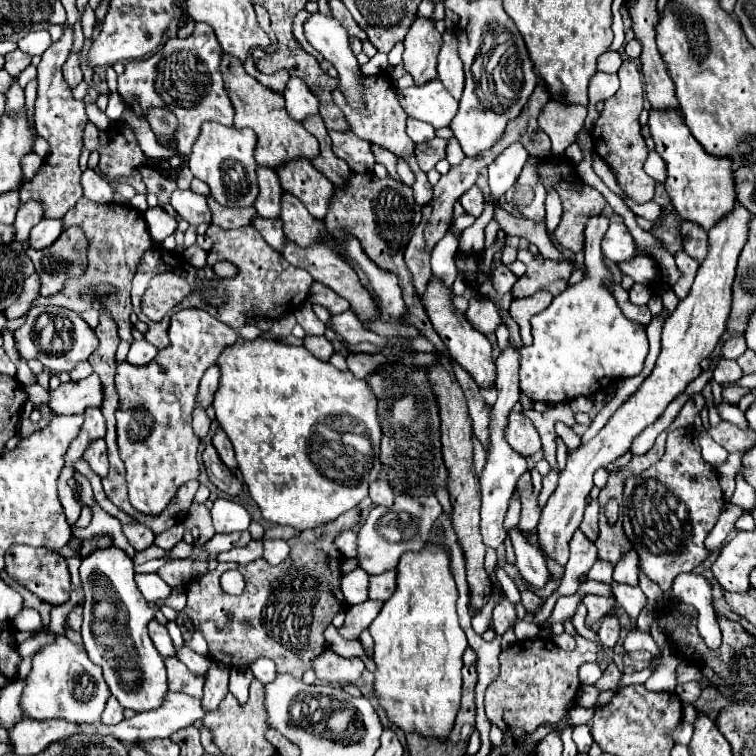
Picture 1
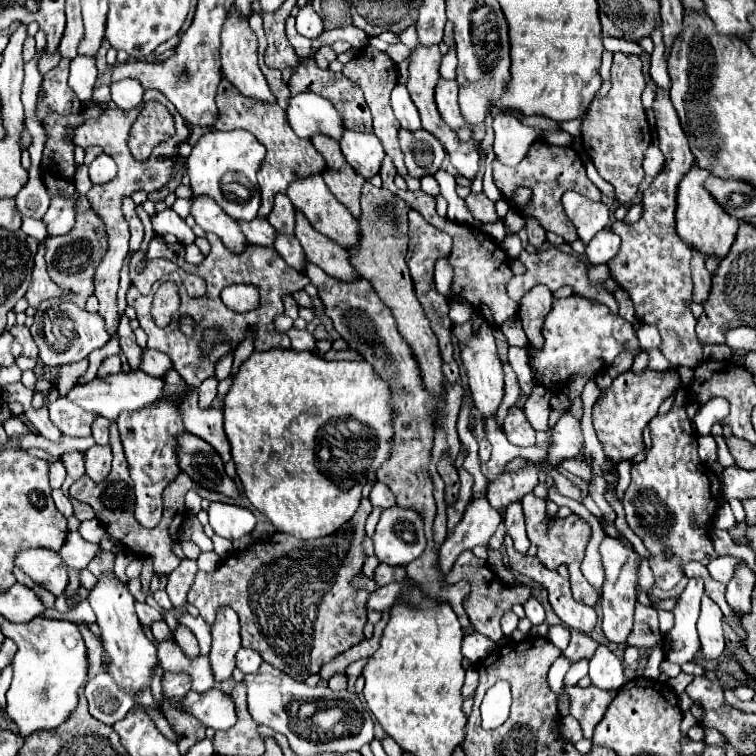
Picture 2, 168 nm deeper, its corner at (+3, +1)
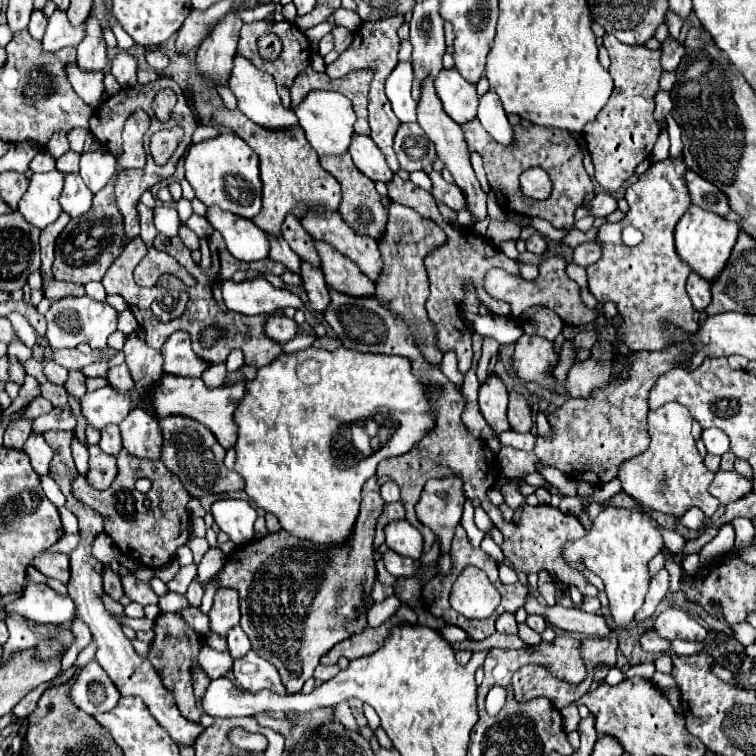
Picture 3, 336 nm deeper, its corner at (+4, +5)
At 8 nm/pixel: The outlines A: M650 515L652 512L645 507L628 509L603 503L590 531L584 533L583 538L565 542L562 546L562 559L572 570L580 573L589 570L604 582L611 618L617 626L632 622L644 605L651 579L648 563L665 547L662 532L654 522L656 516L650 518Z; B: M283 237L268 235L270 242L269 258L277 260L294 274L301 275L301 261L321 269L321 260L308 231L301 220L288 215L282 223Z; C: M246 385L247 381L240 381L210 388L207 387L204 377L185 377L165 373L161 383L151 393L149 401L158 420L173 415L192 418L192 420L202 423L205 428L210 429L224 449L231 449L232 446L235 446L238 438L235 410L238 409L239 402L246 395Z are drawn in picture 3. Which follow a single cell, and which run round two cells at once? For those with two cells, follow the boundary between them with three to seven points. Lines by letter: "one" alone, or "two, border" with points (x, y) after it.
A: one
B: two, border (283, 236), (283, 239), (301, 260)
C: one

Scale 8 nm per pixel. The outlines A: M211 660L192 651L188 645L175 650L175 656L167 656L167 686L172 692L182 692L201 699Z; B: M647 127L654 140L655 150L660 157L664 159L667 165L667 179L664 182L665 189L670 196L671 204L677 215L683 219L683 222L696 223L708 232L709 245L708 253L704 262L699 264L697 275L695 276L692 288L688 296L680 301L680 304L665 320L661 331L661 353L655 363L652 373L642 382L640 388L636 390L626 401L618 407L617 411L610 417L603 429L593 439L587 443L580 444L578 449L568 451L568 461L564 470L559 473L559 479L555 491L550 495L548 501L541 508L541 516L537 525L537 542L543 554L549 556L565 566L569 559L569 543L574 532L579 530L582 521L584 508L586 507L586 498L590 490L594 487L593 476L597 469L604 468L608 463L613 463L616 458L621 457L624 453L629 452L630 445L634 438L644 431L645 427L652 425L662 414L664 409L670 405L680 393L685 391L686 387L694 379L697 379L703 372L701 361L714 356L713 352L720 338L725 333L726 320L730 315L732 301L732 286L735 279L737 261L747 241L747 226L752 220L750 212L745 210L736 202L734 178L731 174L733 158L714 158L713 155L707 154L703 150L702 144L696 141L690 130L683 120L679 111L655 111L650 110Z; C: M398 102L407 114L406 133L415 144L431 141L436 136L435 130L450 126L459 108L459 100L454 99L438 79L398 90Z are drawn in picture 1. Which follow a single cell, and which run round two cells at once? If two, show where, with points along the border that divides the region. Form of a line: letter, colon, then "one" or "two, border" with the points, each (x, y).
A: two, border (175, 655), (190, 670), (205, 674)
B: two, border (735, 201), (731, 211), (708, 232)
C: two, border (407, 116), (412, 115), (422, 119), (435, 129)

